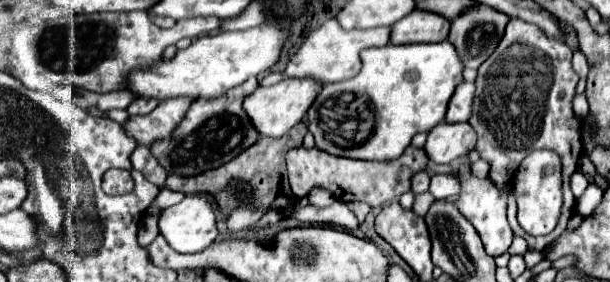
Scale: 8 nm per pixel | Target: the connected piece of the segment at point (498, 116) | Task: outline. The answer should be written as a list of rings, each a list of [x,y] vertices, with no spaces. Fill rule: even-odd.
[[[511,19],[505,37],[501,39],[495,53],[479,67],[477,75],[477,91],[473,101],[471,125],[477,131],[477,151],[483,159],[491,163],[489,177],[505,187],[513,171],[519,163],[535,149],[553,149],[559,153],[563,163],[563,215],[553,233],[545,237],[527,235],[517,220],[517,203],[513,195],[507,201],[507,217],[515,235],[527,241],[529,249],[545,249],[557,235],[561,235],[567,227],[569,217],[575,211],[575,197],[569,187],[569,177],[575,173],[577,163],[583,155],[581,141],[581,119],[573,113],[573,97],[577,87],[577,73],[571,67],[573,51],[565,43],[557,43],[557,39],[549,39],[539,31],[537,25],[525,23],[523,19]]]

